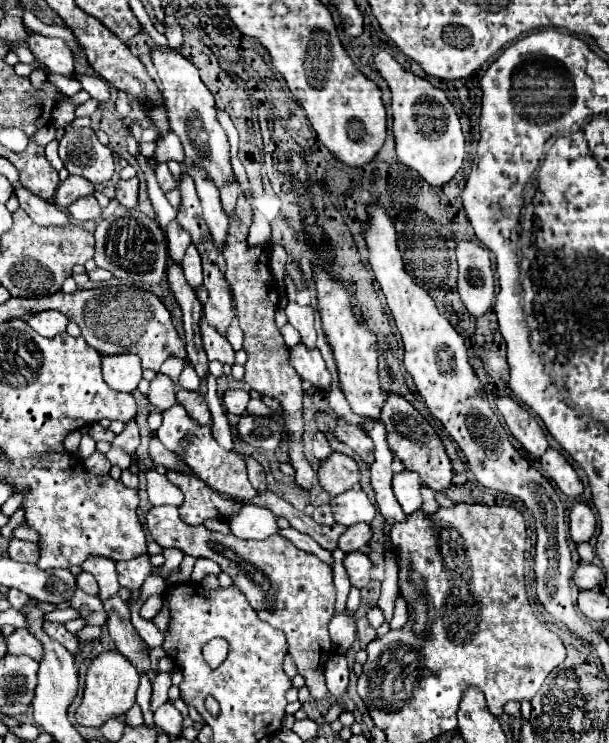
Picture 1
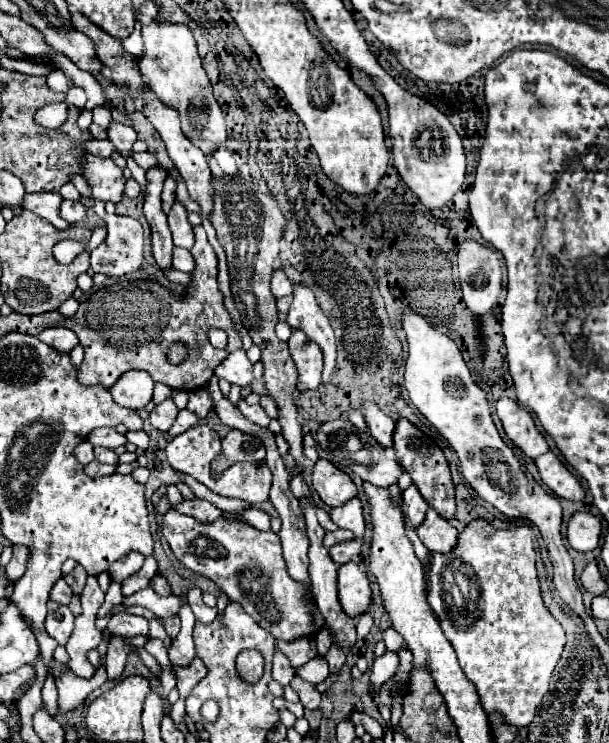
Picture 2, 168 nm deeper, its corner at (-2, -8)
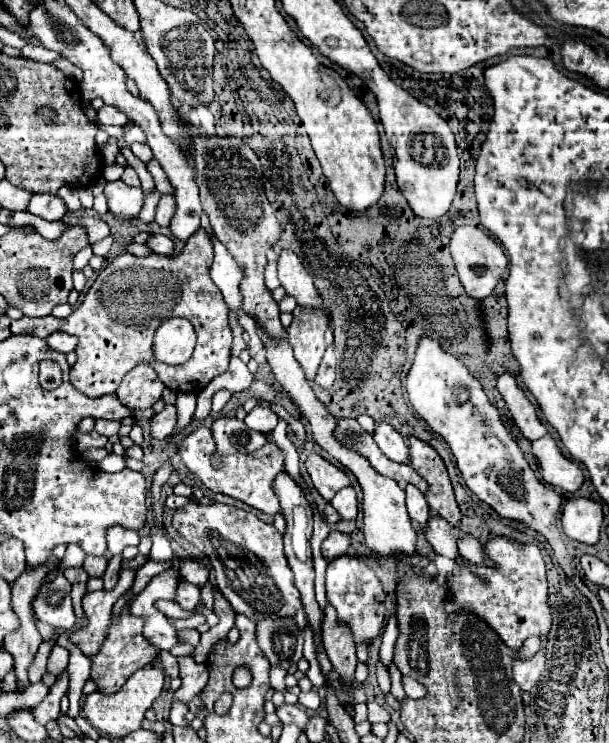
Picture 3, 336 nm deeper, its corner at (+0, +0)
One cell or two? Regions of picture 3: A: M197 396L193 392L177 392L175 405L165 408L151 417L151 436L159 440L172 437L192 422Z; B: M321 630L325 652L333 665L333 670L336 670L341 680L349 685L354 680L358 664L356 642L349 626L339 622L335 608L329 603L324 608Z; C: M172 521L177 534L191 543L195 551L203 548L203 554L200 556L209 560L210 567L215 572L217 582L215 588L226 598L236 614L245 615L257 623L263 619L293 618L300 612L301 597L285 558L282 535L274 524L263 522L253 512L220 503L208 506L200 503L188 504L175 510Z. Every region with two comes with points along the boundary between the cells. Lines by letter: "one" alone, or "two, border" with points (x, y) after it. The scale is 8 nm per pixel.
A: two, border (175, 405), (177, 413), (177, 421), (173, 430), (175, 433)
B: one
C: one

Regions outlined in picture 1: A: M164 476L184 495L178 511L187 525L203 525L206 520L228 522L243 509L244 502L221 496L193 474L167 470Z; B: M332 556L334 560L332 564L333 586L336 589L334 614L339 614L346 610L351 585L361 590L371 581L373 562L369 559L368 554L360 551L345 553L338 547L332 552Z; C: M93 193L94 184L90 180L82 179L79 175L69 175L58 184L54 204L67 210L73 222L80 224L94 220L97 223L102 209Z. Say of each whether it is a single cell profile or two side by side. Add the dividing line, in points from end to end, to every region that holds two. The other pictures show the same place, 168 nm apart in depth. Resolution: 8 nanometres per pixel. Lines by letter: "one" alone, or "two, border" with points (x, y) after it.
A: one
B: two, border (346, 553), (342, 560), (342, 565), (346, 569), (345, 571), (351, 584)
C: two, border (92, 194), (77, 198), (67, 209)

